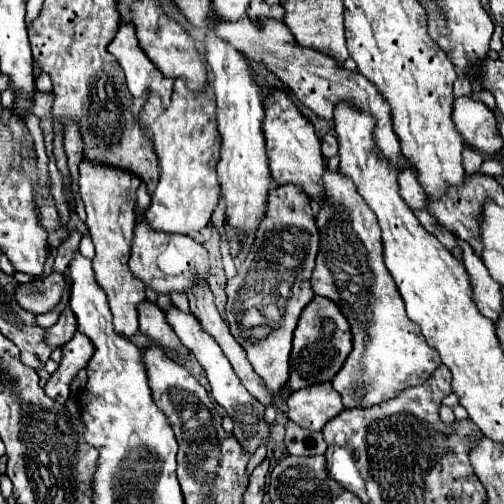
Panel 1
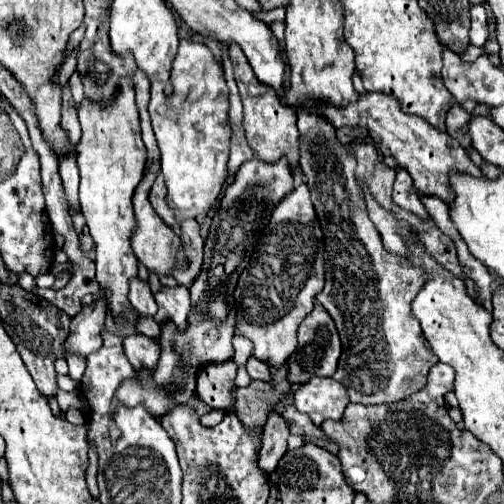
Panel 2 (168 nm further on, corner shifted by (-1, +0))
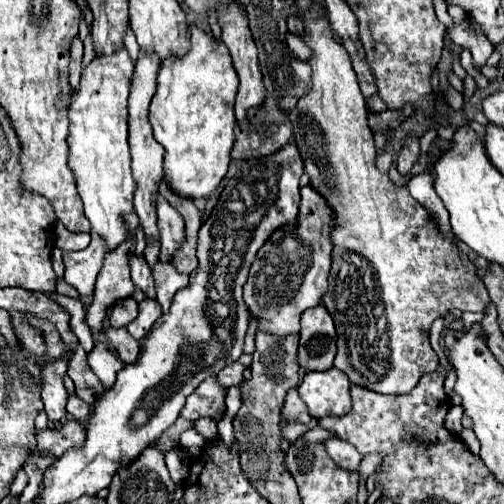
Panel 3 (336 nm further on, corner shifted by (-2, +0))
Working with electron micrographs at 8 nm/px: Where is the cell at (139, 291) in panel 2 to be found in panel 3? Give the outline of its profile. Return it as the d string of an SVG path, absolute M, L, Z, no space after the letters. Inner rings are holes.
M132 258L130 260L130 270L132 270L132 282L136 288L144 290L146 298L156 298L156 292L154 292L154 280L152 280L152 270L148 268L146 260L140 260L140 258Z

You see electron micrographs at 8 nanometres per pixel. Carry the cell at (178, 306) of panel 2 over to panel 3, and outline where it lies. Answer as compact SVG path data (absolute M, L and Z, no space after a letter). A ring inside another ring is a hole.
M168 262L168 264L156 264L154 270L154 282L156 282L156 294L158 294L158 302L162 306L162 312L168 312L170 304L172 304L172 298L174 294L180 290L180 288L186 288L188 286L188 276L186 274L178 274L176 268Z

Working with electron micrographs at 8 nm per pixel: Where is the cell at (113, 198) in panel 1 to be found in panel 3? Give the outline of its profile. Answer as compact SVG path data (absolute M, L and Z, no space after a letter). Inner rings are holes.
M118 50L112 56L94 58L82 70L80 90L76 94L72 94L70 110L68 110L68 118L70 118L70 136L68 136L70 154L68 154L68 166L76 174L76 186L78 186L80 198L84 202L84 214L90 220L92 230L98 232L106 240L108 252L112 252L114 248L118 248L124 240L132 238L132 250L130 250L130 254L134 252L136 234L134 234L134 230L128 228L124 216L132 212L132 194L136 190L136 182L134 182L134 176L130 172L128 108L126 108L132 74L134 74L134 64L132 64L132 60L130 60L130 56L128 56L126 50Z

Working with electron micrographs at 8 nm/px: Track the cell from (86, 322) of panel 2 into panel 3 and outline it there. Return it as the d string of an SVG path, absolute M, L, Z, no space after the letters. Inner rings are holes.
M126 240L118 250L108 252L104 258L104 266L98 274L96 288L94 288L94 300L86 310L86 324L92 332L98 332L102 328L102 322L106 318L106 310L120 298L132 296L134 284L130 280L130 266L128 266L128 250L132 242Z

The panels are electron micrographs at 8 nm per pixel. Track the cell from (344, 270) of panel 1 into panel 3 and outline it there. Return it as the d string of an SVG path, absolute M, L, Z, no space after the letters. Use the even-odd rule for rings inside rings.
M312 2L310 8L302 10L300 12L300 22L304 26L304 32L300 34L302 42L312 50L312 56L308 60L308 64L312 66L312 88L306 96L302 96L296 104L294 110L290 110L290 122L292 122L292 128L294 128L294 140L296 140L296 146L300 150L300 156L304 160L304 170L308 172L310 176L310 186L322 194L322 198L326 198L328 206L334 210L334 228L332 228L332 270L330 270L330 278L328 278L328 292L322 296L322 302L326 306L326 310L332 314L334 318L334 324L336 324L336 332L338 332L338 354L334 358L334 366L338 370L342 370L352 384L356 386L362 386L362 388L368 388L368 390L374 390L378 394L406 394L410 392L418 380L428 374L428 372L434 372L438 368L438 354L432 350L430 346L430 326L436 318L440 318L444 312L452 310L452 308L458 308L458 310L470 310L470 312L484 312L486 306L490 304L490 298L488 298L488 290L484 286L484 282L478 278L476 274L476 268L474 264L468 260L466 254L462 254L454 244L450 244L438 230L438 226L434 224L434 220L430 218L430 214L426 212L424 206L420 206L418 202L414 202L414 198L410 198L408 190L406 188L398 188L388 174L380 172L376 168L376 144L374 144L374 136L368 128L368 110L364 106L364 96L360 92L360 86L358 86L358 78L354 74L354 68L352 68L352 62L350 62L350 56L346 54L346 48L334 38L334 32L332 32L332 26L330 26L330 18L326 14L326 6L322 2Z

